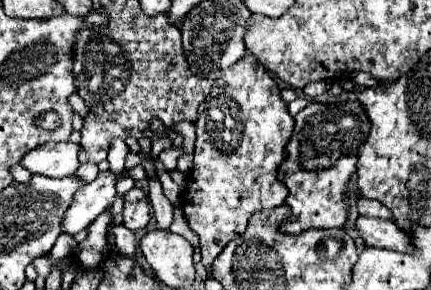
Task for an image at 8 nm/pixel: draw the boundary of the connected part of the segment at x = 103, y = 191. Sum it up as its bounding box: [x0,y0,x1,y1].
[62,170,120,234]

